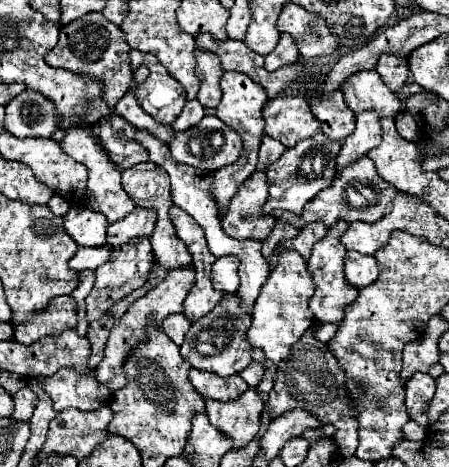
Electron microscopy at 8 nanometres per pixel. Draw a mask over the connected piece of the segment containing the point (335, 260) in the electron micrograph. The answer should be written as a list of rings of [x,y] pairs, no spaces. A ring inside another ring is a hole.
[[[336,223],[334,227],[330,227],[328,235],[318,241],[314,245],[314,251],[312,251],[312,257],[308,259],[308,269],[310,269],[310,275],[312,275],[312,281],[316,285],[316,293],[314,297],[310,299],[310,309],[316,317],[316,321],[320,323],[340,323],[342,321],[342,311],[344,307],[348,307],[350,303],[354,303],[354,299],[358,297],[358,289],[354,285],[350,285],[342,273],[342,263],[344,263],[344,255],[346,255],[346,249],[344,245],[340,243],[340,237],[342,233],[348,229],[348,223]]]

